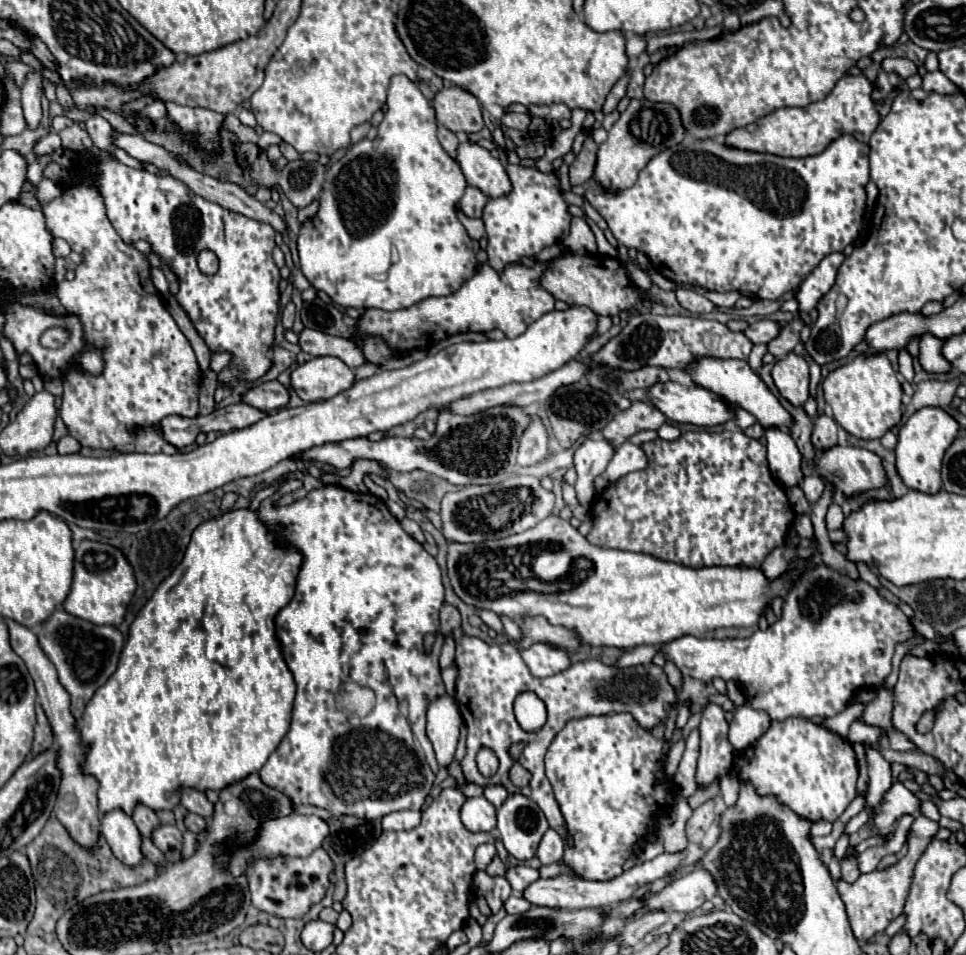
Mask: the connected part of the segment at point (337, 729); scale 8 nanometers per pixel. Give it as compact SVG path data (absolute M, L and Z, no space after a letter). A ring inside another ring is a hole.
M288 480L288 482L284 482L284 484L280 486L280 490L274 492L272 496L268 496L266 500L262 500L262 502L260 502L260 508L256 510L258 518L264 522L264 526L268 528L268 532L276 534L276 542L278 542L278 546L282 546L282 548L296 548L296 550L302 554L302 566L300 566L300 572L298 572L298 578L296 578L296 592L294 592L294 598L292 598L292 600L290 600L290 602L288 602L288 604L286 604L278 614L276 614L276 638L278 638L278 642L280 642L280 650L282 650L284 662L286 662L286 666L290 668L290 672L292 672L292 676L294 676L294 682L296 682L296 700L294 700L294 710L292 710L292 724L290 724L288 734L284 736L284 740L282 740L280 746L276 748L276 752L272 752L272 756L268 758L268 762L262 766L262 770L260 770L258 774L260 774L260 778L262 778L268 786L278 788L278 790L286 792L288 796L292 796L292 800L294 800L296 804L312 804L312 806L318 806L318 808L326 808L326 810L330 810L334 816L340 816L340 814L352 814L352 816L358 816L358 818L370 818L370 820L374 820L374 818L382 818L384 814L398 812L398 810L420 810L422 804L424 804L424 800L426 800L426 796L428 796L428 792L430 792L430 788L432 788L434 774L438 772L438 764L436 764L436 758L434 758L432 744L430 744L428 738L426 738L426 706L428 706L434 698L438 698L438 696L444 694L444 684L442 684L442 678L440 678L440 666L438 666L440 648L442 648L442 644L444 644L444 636L438 632L438 612L440 612L440 608L442 608L442 604L444 604L444 586L442 586L442 574L440 574L438 562L436 562L434 556L430 556L430 554L422 548L422 544L418 544L412 536L408 536L408 534L404 532L404 528L402 528L400 522L390 514L390 510L386 508L386 504L384 504L380 498L376 498L374 494L358 494L358 492L352 492L352 490L346 490L346 488L340 488L340 486L322 486L322 488L314 488L314 490L310 490L304 498L300 498L300 500L288 504L288 506L280 506L280 508L272 506L274 500L278 500L278 496L284 496L284 494L288 494L288 492L296 492L298 488L302 488L302 482L300 482L300 480ZM426 634L434 634L434 636L436 636L434 646L432 646L432 650L428 650L428 652L424 652L424 636L426 636ZM344 680L352 680L352 682L356 682L356 684L360 684L360 686L366 686L366 688L372 688L372 690L374 690L374 694L376 694L376 706L374 706L374 710L372 710L368 716L364 716L364 718L348 716L348 714L342 712L342 708L338 708L338 704L336 704L336 692L338 692L338 688L340 688L340 684L342 684ZM401 701L406 701L408 704L408 718L405 718L400 714L398 705ZM396 744L406 746L406 752L404 752L404 754L398 754L398 752L402 752L402 750L400 750L400 746L396 746ZM418 744L422 746L422 748L420 748L420 754L416 754Z

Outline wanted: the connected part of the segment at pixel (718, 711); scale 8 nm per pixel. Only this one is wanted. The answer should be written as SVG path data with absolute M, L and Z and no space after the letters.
M708 704L700 720L700 758L696 770L696 784L708 788L718 772L726 774L732 766L732 756L736 754L734 746L728 742L728 722L724 710L718 704Z

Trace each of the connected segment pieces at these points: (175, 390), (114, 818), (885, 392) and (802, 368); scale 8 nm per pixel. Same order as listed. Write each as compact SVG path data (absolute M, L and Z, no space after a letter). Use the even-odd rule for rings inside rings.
M80 172L74 176L74 184L72 184L70 188L66 188L66 190L62 192L62 196L54 198L52 202L48 202L46 208L44 208L42 212L46 214L46 226L48 226L48 230L52 232L52 236L64 238L64 240L70 244L70 248L72 248L74 252L78 252L80 256L84 256L84 262L76 268L76 278L70 280L70 282L60 282L60 284L58 284L58 298L60 298L60 302L62 302L62 306L66 308L68 314L76 314L76 316L80 318L86 344L94 346L94 348L102 354L102 360L104 360L104 370L102 370L100 374L96 374L96 376L90 374L90 372L86 372L86 370L82 370L82 368L78 368L78 366L70 368L70 370L62 376L64 394L62 394L62 404L60 404L60 416L62 416L62 420L64 420L64 424L66 424L70 436L74 436L74 438L80 442L82 448L116 450L116 452L122 452L122 454L126 454L126 452L148 452L148 454L152 454L152 452L164 452L164 454L176 454L178 448L176 448L176 446L170 446L170 442L166 442L162 436L158 436L158 422L160 422L162 418L166 418L166 416L170 416L170 414L178 414L178 416L182 416L182 418L194 418L194 416L198 416L198 388L200 388L200 374L198 374L198 372L200 372L200 370L198 370L196 356L194 356L194 352L192 352L192 348L190 348L186 336L178 330L174 318L164 310L162 298L160 298L158 290L154 288L154 284L150 282L150 262L148 262L146 256L144 256L142 252L138 252L134 246L124 244L124 240L122 240L122 238L118 236L118 232L114 230L114 226L108 224L102 196L98 194L96 188L92 188L92 186L88 186L88 184L84 182L84 176L82 176ZM102 314L104 314L108 320L100 322L98 318L100 318Z
M122 810L104 814L102 818L102 836L110 844L114 856L126 866L138 866L144 860L142 854L142 836L134 826L134 820Z
M884 352L856 356L850 364L830 372L822 388L834 420L854 438L882 438L902 418L902 386Z
M788 354L788 358L780 360L772 368L772 378L778 392L792 404L804 406L810 398L808 394L808 364L798 354Z

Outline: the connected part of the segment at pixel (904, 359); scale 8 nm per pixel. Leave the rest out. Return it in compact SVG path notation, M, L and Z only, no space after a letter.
M903 348L899 351L898 371L908 382L910 382L913 385L913 357L908 354L906 348Z

